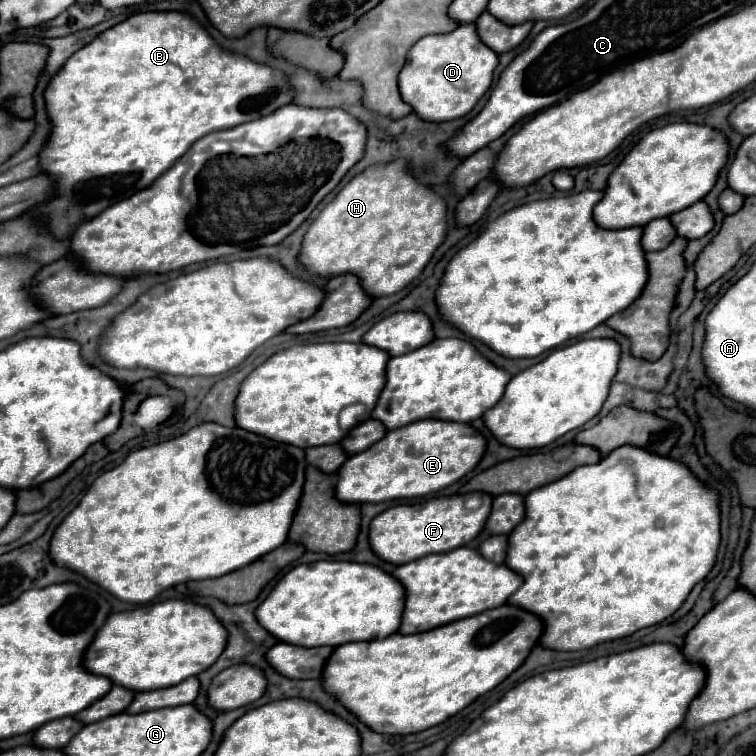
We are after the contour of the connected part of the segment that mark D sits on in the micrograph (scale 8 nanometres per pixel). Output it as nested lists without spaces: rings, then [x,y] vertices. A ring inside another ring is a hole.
[[[458,24],[456,30],[448,34],[430,34],[410,48],[398,76],[398,86],[402,98],[420,118],[426,118],[428,122],[454,120],[468,114],[490,88],[496,66],[498,54],[480,40],[476,26]]]

